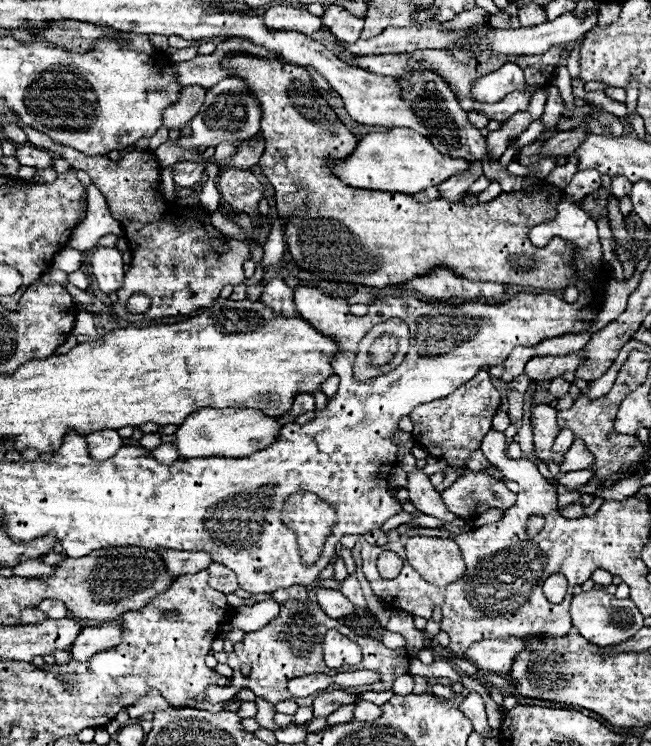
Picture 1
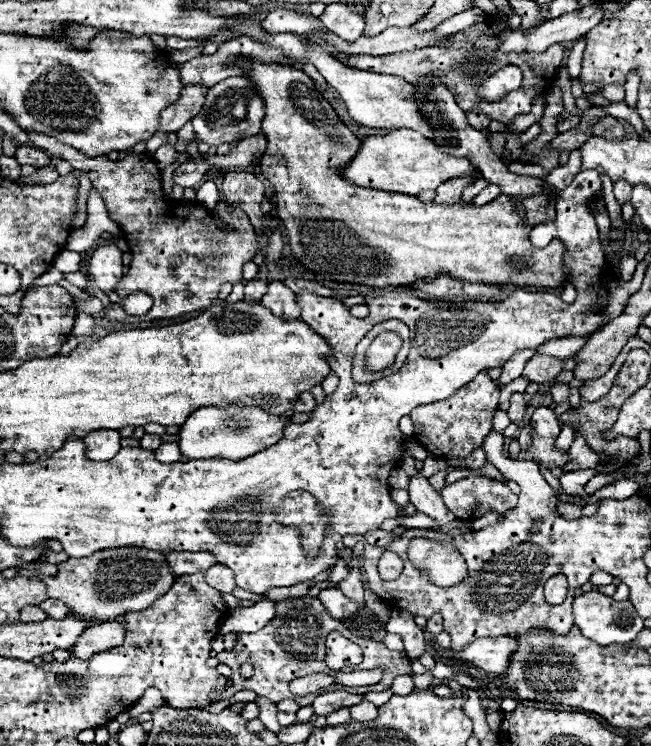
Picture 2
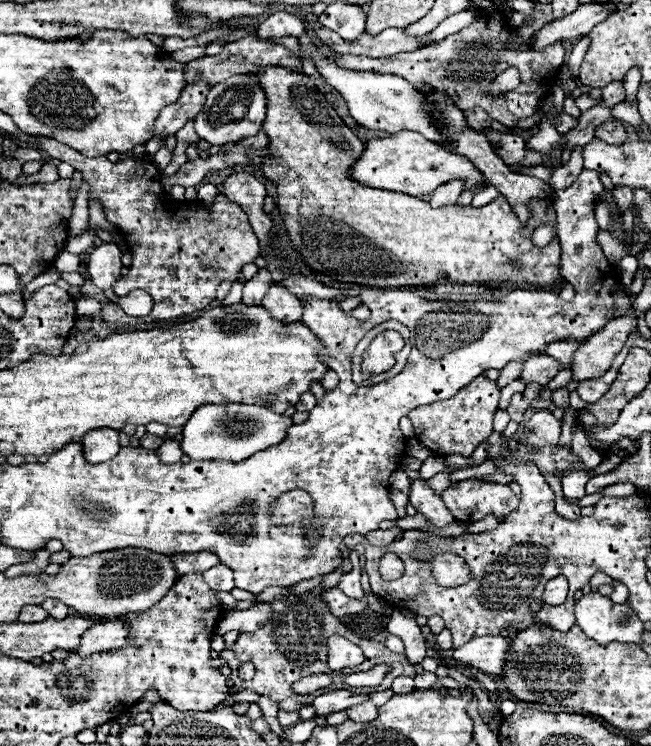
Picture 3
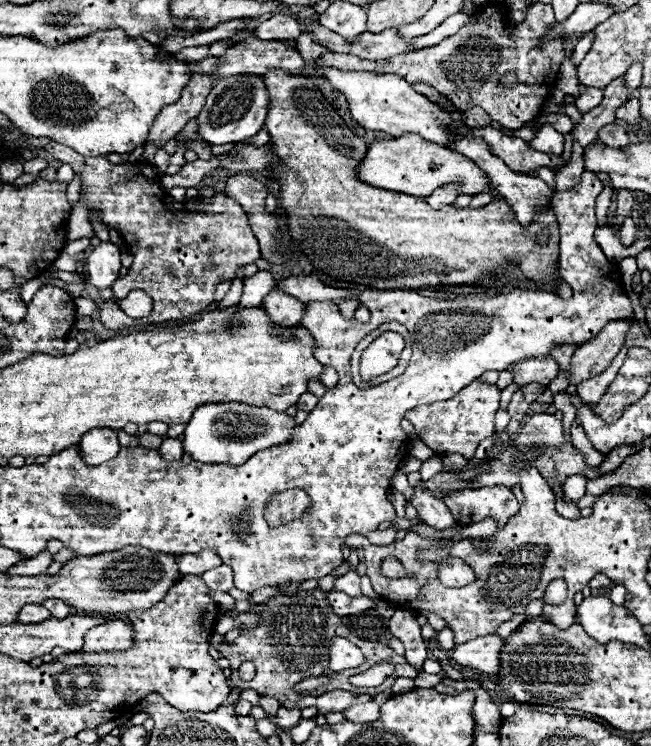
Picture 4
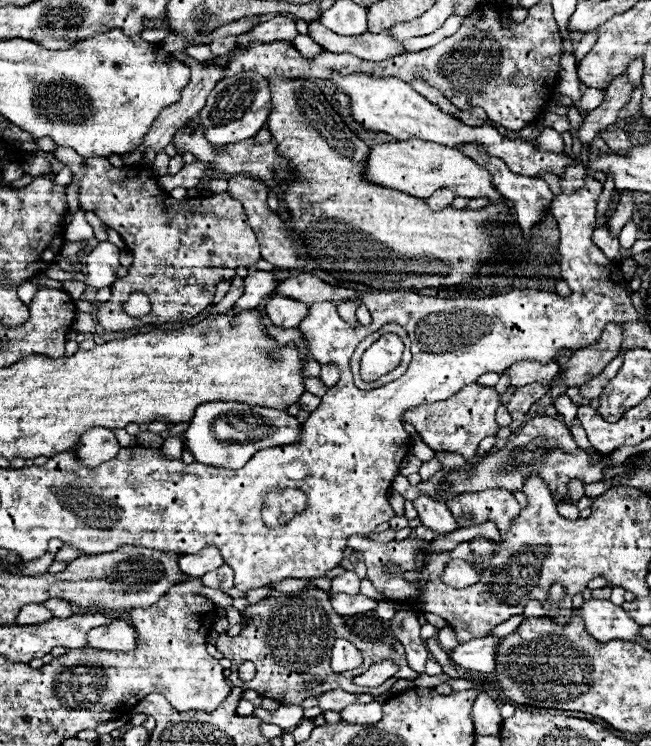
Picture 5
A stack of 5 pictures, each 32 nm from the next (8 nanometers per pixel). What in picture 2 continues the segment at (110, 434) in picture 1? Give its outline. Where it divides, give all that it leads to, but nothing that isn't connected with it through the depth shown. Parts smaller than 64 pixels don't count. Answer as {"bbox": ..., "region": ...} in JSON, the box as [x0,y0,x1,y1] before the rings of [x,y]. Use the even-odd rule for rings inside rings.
{"bbox":[84,430,120,462],"region":[[[92,430],[84,436],[86,458],[92,462],[106,462],[116,456],[120,450],[120,432],[118,430]]]}

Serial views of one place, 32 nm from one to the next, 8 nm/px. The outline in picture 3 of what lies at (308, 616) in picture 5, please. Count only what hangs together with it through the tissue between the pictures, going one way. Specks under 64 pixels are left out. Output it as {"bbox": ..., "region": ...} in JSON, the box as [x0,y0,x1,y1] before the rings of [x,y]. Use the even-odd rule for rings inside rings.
{"bbox":[220,592,416,702],"region":[[[304,592],[304,594],[290,594],[290,596],[282,596],[282,598],[276,598],[276,600],[272,600],[270,602],[270,606],[272,606],[272,616],[266,620],[266,624],[262,626],[262,628],[258,628],[256,632],[242,632],[240,636],[238,636],[238,640],[236,640],[236,644],[232,644],[230,648],[224,648],[222,652],[220,652],[220,658],[224,658],[226,662],[228,662],[228,666],[232,668],[232,670],[238,670],[238,666],[242,664],[242,662],[252,662],[254,666],[256,666],[256,676],[252,678],[252,680],[232,680],[232,690],[254,690],[256,694],[260,694],[260,696],[268,696],[268,698],[272,698],[272,700],[276,700],[276,702],[282,702],[282,700],[286,700],[286,698],[290,698],[290,696],[294,696],[294,692],[290,690],[290,686],[296,682],[296,680],[300,680],[300,678],[304,678],[304,676],[312,676],[312,674],[330,674],[332,678],[334,678],[334,682],[330,684],[330,686],[326,686],[326,690],[348,690],[354,694],[374,694],[374,692],[384,692],[387,689],[390,689],[392,686],[393,680],[398,678],[398,676],[416,676],[416,670],[414,670],[414,666],[410,666],[408,664],[408,660],[406,660],[406,656],[404,654],[396,654],[396,652],[392,652],[392,650],[388,650],[382,642],[374,642],[374,640],[364,640],[364,638],[358,638],[354,632],[350,632],[342,622],[340,622],[340,618],[336,618],[332,612],[330,612],[330,608],[328,608],[328,604],[322,600],[322,594],[320,592]],[[334,634],[342,634],[342,636],[346,636],[348,640],[352,640],[354,644],[358,644],[358,646],[362,649],[364,654],[364,662],[361,665],[355,666],[352,669],[343,669],[340,672],[332,672],[330,668],[328,668],[328,664],[326,664],[326,640],[330,638],[330,636],[334,636]],[[376,664],[388,664],[391,670],[385,676],[382,685],[387,689],[379,689],[379,688],[355,688],[352,686],[346,686],[344,682],[342,682],[342,674],[351,674],[359,671],[370,670],[372,666],[376,666]]]}

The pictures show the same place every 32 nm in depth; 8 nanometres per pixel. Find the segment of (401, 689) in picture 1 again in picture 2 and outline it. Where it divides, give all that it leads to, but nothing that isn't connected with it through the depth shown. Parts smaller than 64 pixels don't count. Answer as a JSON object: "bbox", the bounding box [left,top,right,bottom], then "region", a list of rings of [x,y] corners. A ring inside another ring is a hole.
{"bbox":[390,676,414,694],"region":[[[398,676],[394,682],[392,682],[392,688],[390,688],[394,694],[410,694],[410,690],[414,690],[414,682],[410,680],[410,676]]]}

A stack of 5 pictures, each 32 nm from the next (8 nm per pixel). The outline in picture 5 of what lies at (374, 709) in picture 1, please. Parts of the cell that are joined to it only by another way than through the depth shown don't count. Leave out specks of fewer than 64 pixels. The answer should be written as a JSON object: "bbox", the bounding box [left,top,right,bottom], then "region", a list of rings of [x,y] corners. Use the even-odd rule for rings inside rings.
{"bbox":[340,702,382,726],"region":[[[370,702],[370,704],[350,704],[348,708],[344,708],[340,712],[342,720],[346,724],[360,724],[360,726],[370,726],[382,720],[382,710],[378,702]]]}

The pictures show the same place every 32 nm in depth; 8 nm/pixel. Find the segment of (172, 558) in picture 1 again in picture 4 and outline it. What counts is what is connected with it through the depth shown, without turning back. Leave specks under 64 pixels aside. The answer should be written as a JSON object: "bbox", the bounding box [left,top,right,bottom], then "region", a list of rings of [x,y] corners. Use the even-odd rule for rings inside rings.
{"bbox":[176,548,222,576],"region":[[[206,548],[198,554],[184,554],[184,556],[176,556],[178,568],[182,574],[194,574],[194,576],[202,576],[204,572],[216,568],[222,564],[222,558],[218,556],[216,550]]]}

